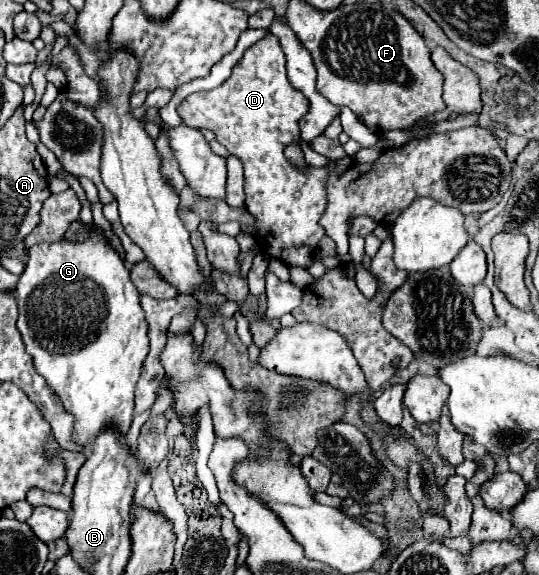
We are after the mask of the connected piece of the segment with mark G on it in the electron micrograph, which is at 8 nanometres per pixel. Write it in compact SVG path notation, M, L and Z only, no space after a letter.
M88 223L84 227L90 231L86 241L74 243L62 237L54 243L38 243L30 247L26 269L16 285L20 311L18 329L26 343L26 351L32 355L36 371L56 391L66 411L76 417L74 441L78 445L88 445L110 421L118 423L122 435L130 429L134 387L150 349L148 323L144 319L144 309L140 307L140 293L130 279L130 269L98 225Z

